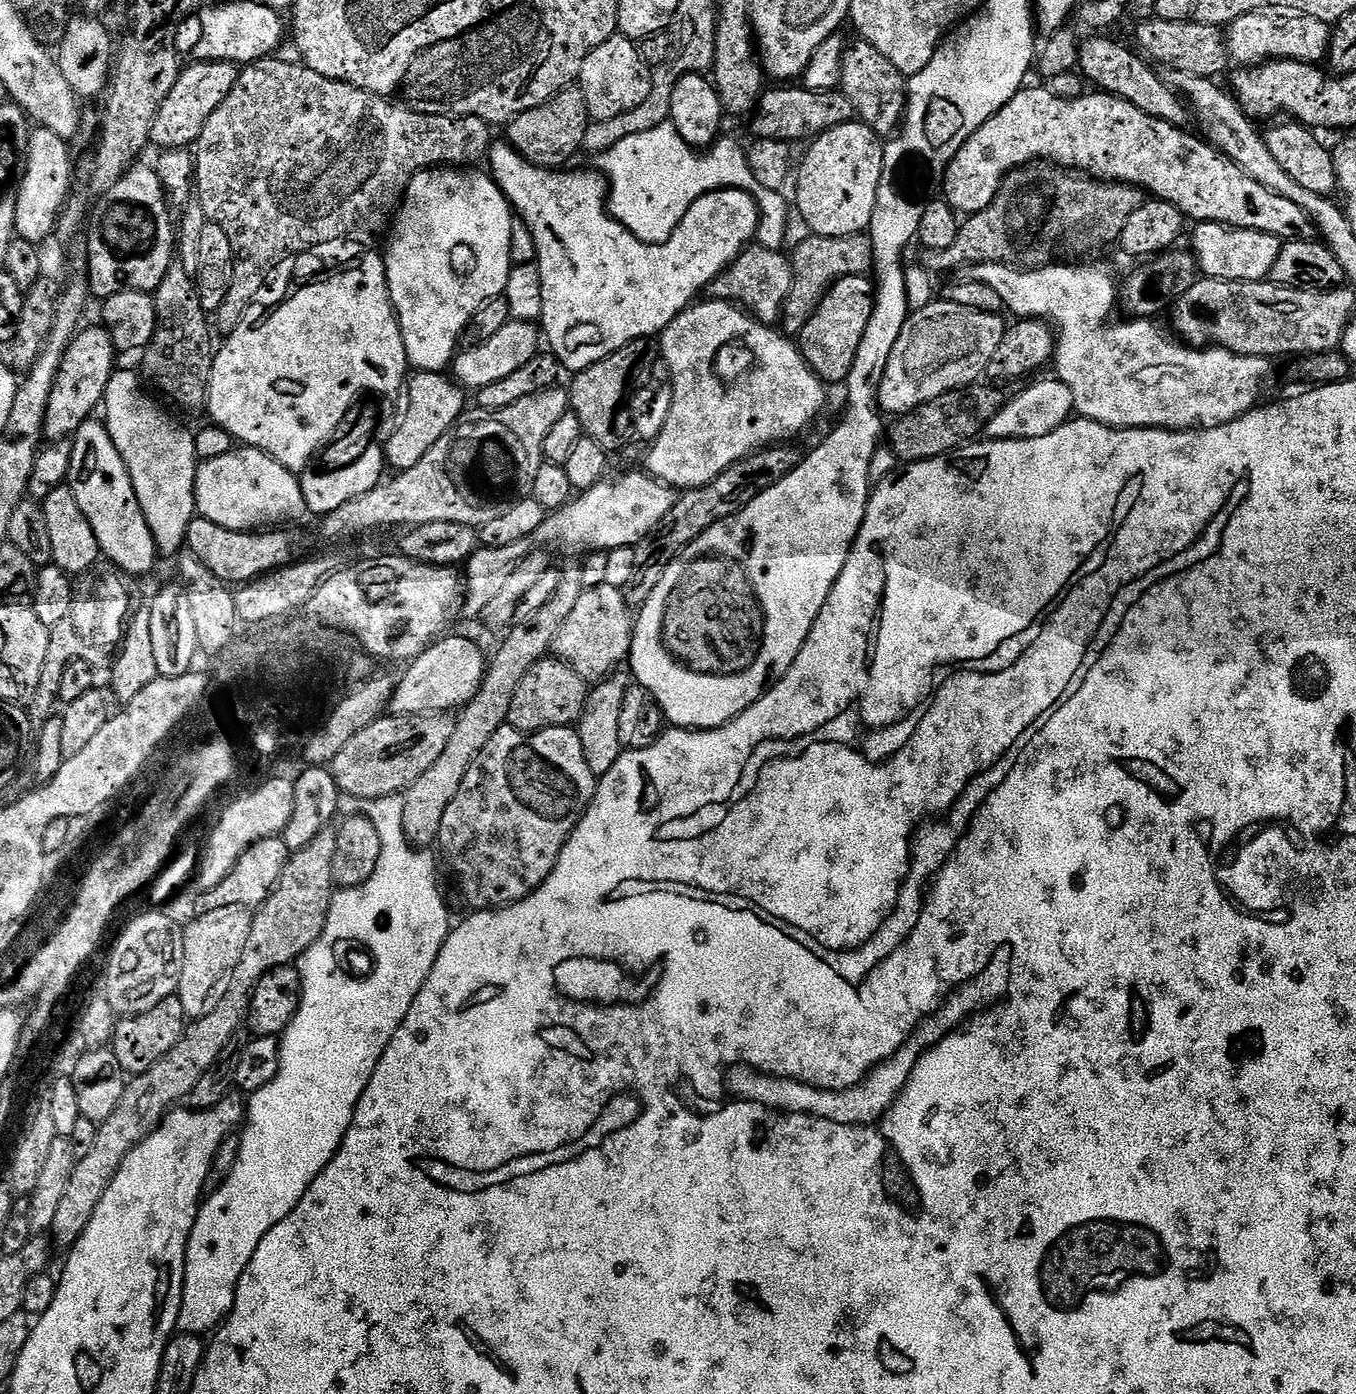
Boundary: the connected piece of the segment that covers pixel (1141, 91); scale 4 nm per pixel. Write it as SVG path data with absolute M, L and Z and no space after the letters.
M1088 40L1085 44L1083 41L1079 45L1079 71L1084 71L1100 87L1097 89L1119 96L1120 99L1138 106L1138 110L1177 126L1187 125L1188 112L1190 114L1189 105L1181 99L1167 79L1155 72L1157 69L1150 66L1149 61L1143 55L1129 48L1123 48L1122 45L1115 44L1112 40Z

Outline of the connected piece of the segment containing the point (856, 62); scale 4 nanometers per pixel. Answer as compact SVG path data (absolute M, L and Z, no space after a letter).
M857 39L855 43L845 47L839 91L852 103L856 116L863 123L870 125L881 137L891 137L904 118L906 77L890 58L886 58L886 54L878 54L878 50L865 40Z

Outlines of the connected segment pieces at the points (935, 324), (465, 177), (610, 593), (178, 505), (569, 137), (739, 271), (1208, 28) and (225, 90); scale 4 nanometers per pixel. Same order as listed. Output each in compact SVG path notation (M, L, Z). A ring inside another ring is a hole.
M936 298L924 309L913 311L902 326L902 334L898 334L898 342L894 342L894 350L890 350L886 374L882 374L881 409L885 413L907 414L926 402L945 396L948 392L958 392L975 385L987 373L990 358L994 358L994 350L1002 346L1002 338L1006 331L1006 323L1004 324L1002 317L1003 315L994 312L958 306L958 302L950 302L943 298Z
M437 166L425 168L424 171L418 173L410 182L407 190L404 191L403 201L390 224L390 235L387 237L387 240L389 239L388 249L383 249L382 252L392 307L396 309L396 318L400 321L400 329L402 330L402 338L406 346L408 362L413 369L421 372L443 373L451 365L454 353L458 348L458 341L463 337L470 318L474 318L476 311L487 300L503 297L504 288L508 285L508 276L512 273L514 267L511 258L511 228L514 219L514 209L508 203L507 198L504 197L504 191L499 188L491 175L487 171L476 171L480 170L465 170L460 166Z
M604 583L597 588L584 590L578 598L578 606L574 606L570 618L566 618L562 625L562 630L558 630L555 655L569 664L579 676L603 678L615 673L623 665L620 663L629 659L633 623L633 609L621 589Z
M113 371L104 391L103 419L118 454L122 454L122 462L126 462L138 506L142 506L143 517L154 534L157 551L174 556L183 549L190 522L198 516L196 440L144 393L145 385L137 373L136 377L132 372L120 371Z
M573 86L534 110L526 110L520 116L515 116L507 125L506 140L518 155L526 157L531 164L537 164L539 168L560 170L576 151L579 153L583 149L589 123L586 98L580 93L579 87Z
M771 246L745 248L740 257L708 285L707 295L717 300L731 300L751 312L761 324L775 325L775 320L779 318L780 311L792 292L792 264L784 254Z
M1149 18L1137 23L1135 27L1137 44L1135 47L1149 61L1155 62L1157 65L1165 64L1165 69L1209 78L1219 77L1219 72L1226 71L1225 73L1227 73L1229 71L1228 42L1225 33L1217 25L1201 24L1195 19L1161 20Z
M196 60L189 63L181 72L178 82L174 82L174 90L170 90L170 94L166 94L166 102L162 102L162 106L154 118L151 143L183 149L195 145L196 139L202 134L202 126L206 126L210 114L214 114L214 110L218 110L218 106L222 106L226 94L230 94L230 90L234 90L234 82L238 82L240 74L241 69L237 65L227 64L225 60Z

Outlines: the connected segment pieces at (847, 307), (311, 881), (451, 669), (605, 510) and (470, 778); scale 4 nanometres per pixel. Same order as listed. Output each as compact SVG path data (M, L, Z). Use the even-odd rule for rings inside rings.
M847 276L837 280L823 295L820 305L813 310L812 317L800 332L798 347L804 361L819 374L825 385L843 385L850 374L850 366L854 366L854 354L858 354L866 326L870 326L876 285L868 276Z
M325 830L316 835L310 846L289 855L288 865L282 870L282 878L278 878L270 898L261 908L255 909L253 916L256 917L252 924L250 920L242 958L227 977L226 987L219 993L218 999L205 1015L187 1025L182 1039L161 1060L154 1062L150 1070L131 1077L125 1083L118 1106L110 1118L106 1118L95 1129L89 1154L71 1165L70 1182L66 1182L66 1190L62 1190L62 1202L58 1202L58 1210L52 1216L50 1232L53 1237L56 1235L60 1240L75 1242L81 1236L98 1202L102 1202L102 1194L106 1194L110 1182L118 1174L126 1154L130 1154L132 1148L156 1131L165 1116L177 1105L187 1101L199 1079L223 1057L220 1055L224 1047L245 1023L252 991L260 979L270 970L295 965L301 954L314 946L314 942L318 942L326 926L334 895L332 866L335 845L335 831Z
M445 635L419 653L404 672L404 677L393 687L390 712L394 716L423 716L448 714L451 708L463 709L478 694L488 671L486 652L464 636Z
M632 472L621 480L605 478L590 489L581 491L565 508L551 513L532 537L527 536L510 546L497 548L477 547L476 553L466 561L466 612L479 617L491 601L501 592L510 574L528 555L536 550L548 550L551 544L561 544L568 552L585 548L585 553L596 551L612 552L616 548L633 548L642 543L656 529L658 522L670 514L676 505L677 493L641 472ZM532 544L534 547L532 547Z
M505 726L497 730L494 738L486 742L486 746L474 758L470 770L466 770L466 778L462 778L462 786L458 786L458 794L454 794L454 802L446 806L446 814L442 818L442 830L438 841L438 848L444 851L444 860L448 863L448 868L452 871L452 876L456 879L456 888L460 891L460 896L469 904L472 910L491 910L493 908L505 908L508 904L516 904L520 900L525 900L531 892L538 890L542 882L554 870L558 862L560 852L566 846L570 834L578 826L578 822L584 816L584 811L590 806L590 802L596 793L598 777L586 766L586 754L582 754L582 742L580 733L575 727L567 728L544 728L541 732L526 733L520 732L517 728Z

